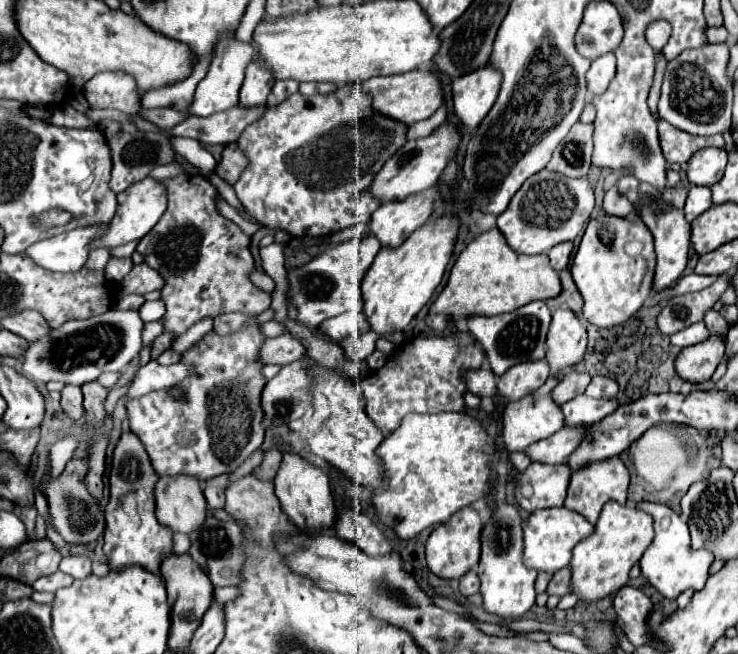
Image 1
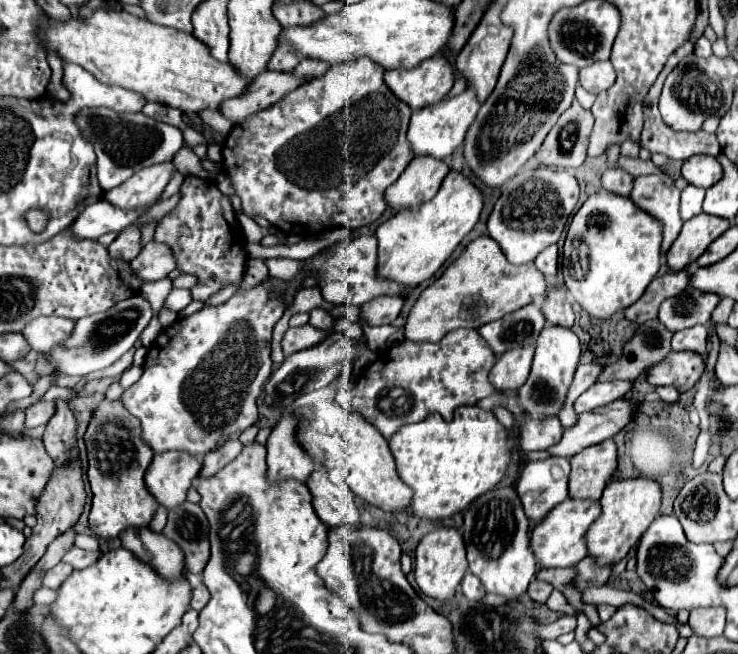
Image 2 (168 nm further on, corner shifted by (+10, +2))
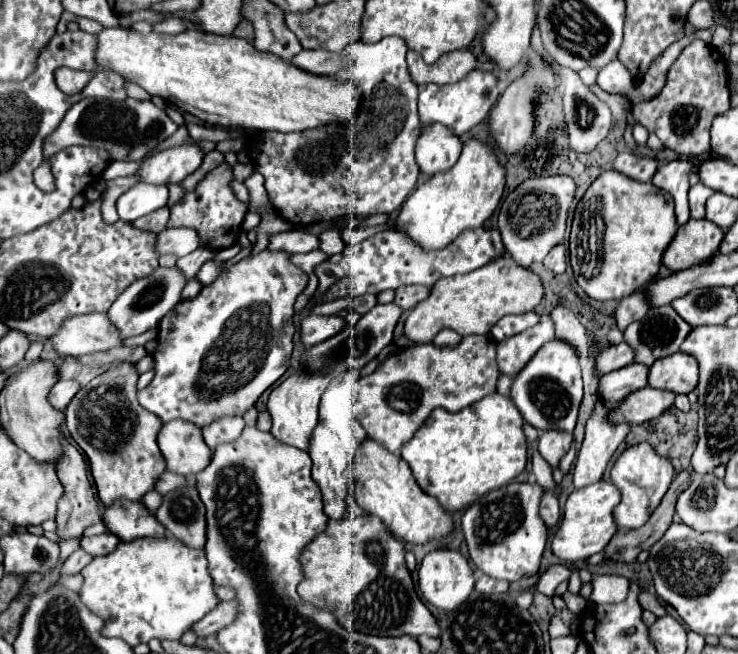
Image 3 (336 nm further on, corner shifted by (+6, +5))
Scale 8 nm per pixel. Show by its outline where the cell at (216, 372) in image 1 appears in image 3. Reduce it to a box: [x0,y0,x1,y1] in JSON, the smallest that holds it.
[139,248,309,428]

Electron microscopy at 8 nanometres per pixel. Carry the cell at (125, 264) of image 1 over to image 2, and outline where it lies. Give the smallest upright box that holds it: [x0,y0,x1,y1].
[107,227,141,261]

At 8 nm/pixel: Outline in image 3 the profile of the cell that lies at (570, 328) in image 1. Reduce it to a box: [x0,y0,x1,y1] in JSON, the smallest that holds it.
[511,340,583,432]

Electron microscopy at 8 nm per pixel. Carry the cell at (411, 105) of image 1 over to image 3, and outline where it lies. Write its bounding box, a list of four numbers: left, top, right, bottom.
[407,50,477,86]

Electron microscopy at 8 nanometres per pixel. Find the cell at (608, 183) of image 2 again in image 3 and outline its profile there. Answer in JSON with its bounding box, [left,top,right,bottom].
[613,152,659,182]

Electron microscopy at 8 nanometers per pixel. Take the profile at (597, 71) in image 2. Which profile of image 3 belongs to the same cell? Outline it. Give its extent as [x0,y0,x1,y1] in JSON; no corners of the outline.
[597,60,633,94]

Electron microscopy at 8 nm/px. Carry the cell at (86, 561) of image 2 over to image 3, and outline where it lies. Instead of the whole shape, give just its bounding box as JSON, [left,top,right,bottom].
[81,532,119,556]

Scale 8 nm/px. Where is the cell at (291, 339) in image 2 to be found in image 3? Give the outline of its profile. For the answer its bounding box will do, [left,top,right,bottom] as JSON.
[301,314,345,348]

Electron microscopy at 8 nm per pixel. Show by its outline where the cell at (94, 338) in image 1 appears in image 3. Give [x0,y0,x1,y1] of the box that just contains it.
[109,266,187,338]

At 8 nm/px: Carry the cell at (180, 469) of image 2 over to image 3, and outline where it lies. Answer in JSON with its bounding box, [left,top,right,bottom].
[157,422,211,476]

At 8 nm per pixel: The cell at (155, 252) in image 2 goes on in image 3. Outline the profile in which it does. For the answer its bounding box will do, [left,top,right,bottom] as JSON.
[157,226,201,258]

